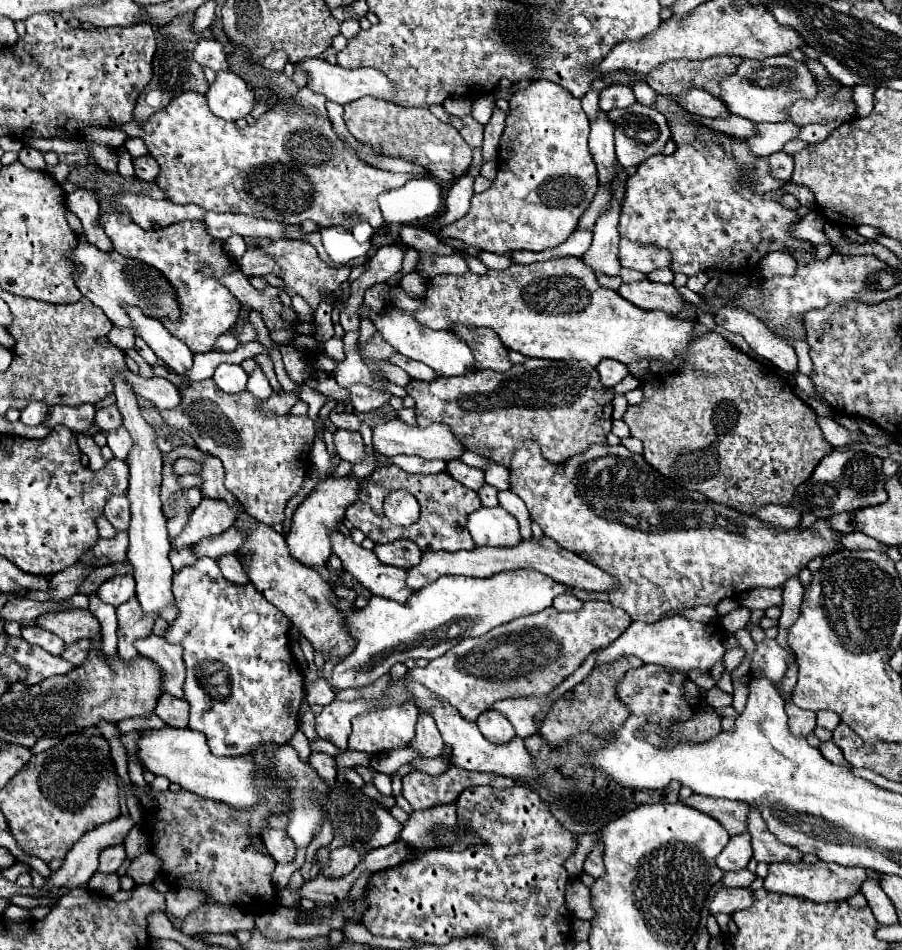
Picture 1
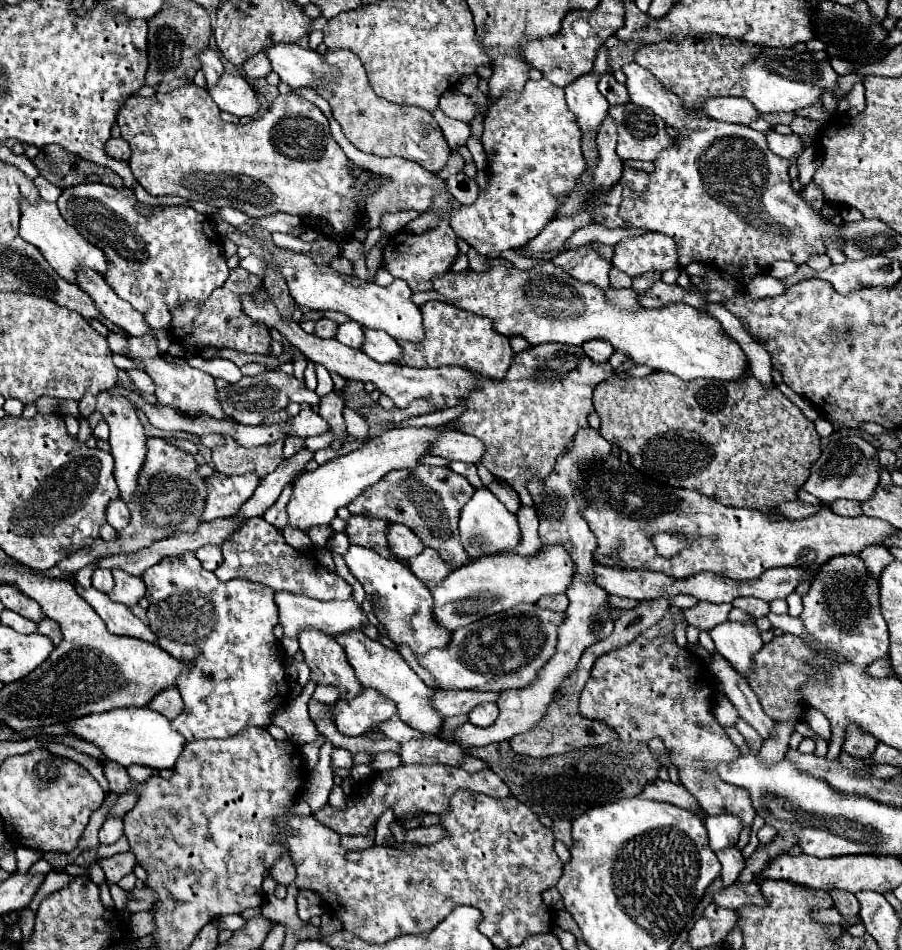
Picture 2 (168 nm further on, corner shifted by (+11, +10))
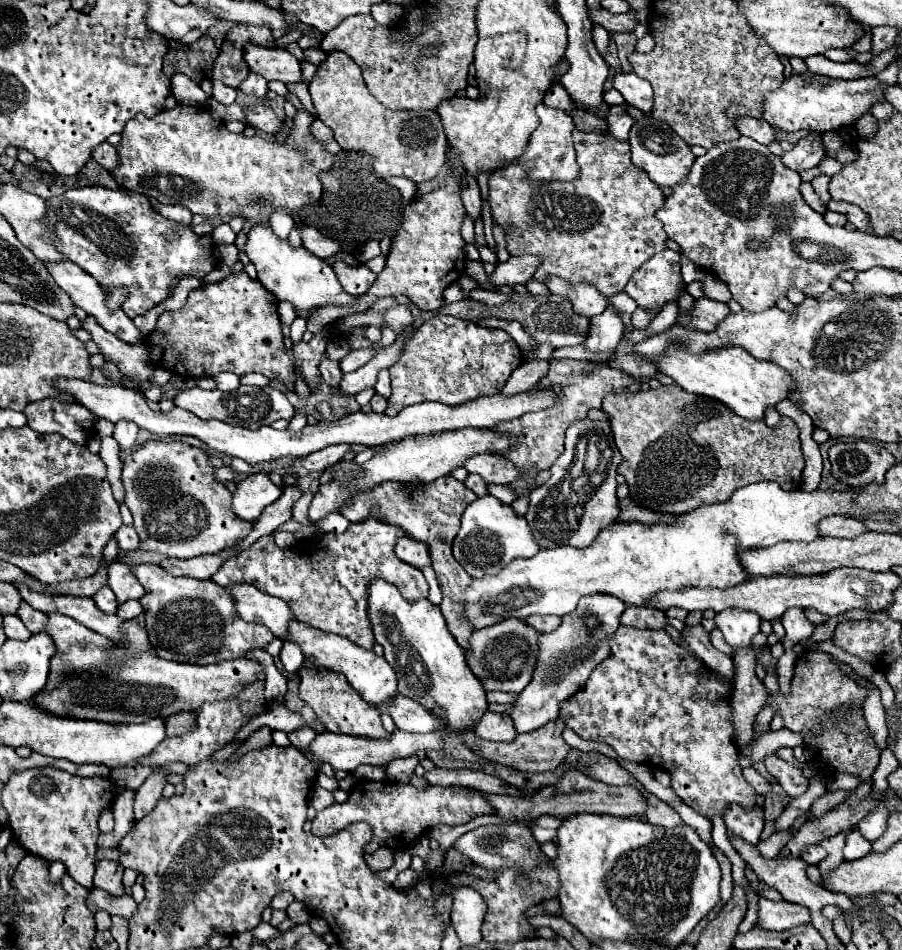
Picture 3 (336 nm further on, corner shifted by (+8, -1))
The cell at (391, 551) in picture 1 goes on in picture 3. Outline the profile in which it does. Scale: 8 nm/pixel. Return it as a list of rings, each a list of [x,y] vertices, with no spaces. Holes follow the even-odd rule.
[[[400,538],[398,544],[396,544],[396,556],[414,566],[414,568],[424,568],[424,566],[430,566],[430,552],[428,552],[428,546],[424,542],[418,542],[414,538]]]

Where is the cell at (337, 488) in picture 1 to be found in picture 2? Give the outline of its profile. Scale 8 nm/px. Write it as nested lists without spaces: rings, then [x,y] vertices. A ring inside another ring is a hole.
[[[449,425],[443,427],[405,427],[405,429],[391,429],[385,431],[379,437],[373,437],[369,443],[365,443],[361,449],[331,459],[325,465],[317,467],[315,471],[305,471],[295,483],[293,483],[293,495],[287,503],[287,515],[289,515],[289,527],[301,529],[307,533],[315,525],[329,525],[335,519],[335,513],[339,507],[349,505],[363,489],[377,483],[383,475],[387,475],[393,469],[411,469],[419,465],[419,457],[427,453],[429,445],[439,435],[437,429],[451,429]]]

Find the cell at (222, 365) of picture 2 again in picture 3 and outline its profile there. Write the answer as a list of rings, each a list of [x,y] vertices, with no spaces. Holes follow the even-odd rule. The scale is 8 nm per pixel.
[[[222,372],[222,374],[218,374],[218,376],[214,378],[214,382],[216,382],[216,388],[222,390],[222,392],[234,392],[234,390],[240,386],[238,376],[232,374],[232,372]]]

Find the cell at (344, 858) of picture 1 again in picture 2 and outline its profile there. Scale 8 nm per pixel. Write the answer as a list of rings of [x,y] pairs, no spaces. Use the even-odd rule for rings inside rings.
[[[343,835],[341,845],[347,851],[363,851],[363,849],[371,847],[371,841],[367,837],[363,837],[363,835]]]

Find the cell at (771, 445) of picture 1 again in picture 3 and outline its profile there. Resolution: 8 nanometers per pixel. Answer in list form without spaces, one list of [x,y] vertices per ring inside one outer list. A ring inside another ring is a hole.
[[[660,386],[658,390],[612,392],[604,398],[602,410],[610,418],[616,448],[622,454],[618,474],[626,478],[630,498],[642,508],[662,514],[684,514],[702,504],[724,502],[736,488],[752,482],[772,480],[784,490],[796,490],[802,482],[804,456],[800,450],[798,428],[790,418],[782,418],[776,428],[768,428],[762,420],[744,420],[712,398],[688,394],[678,386]]]

